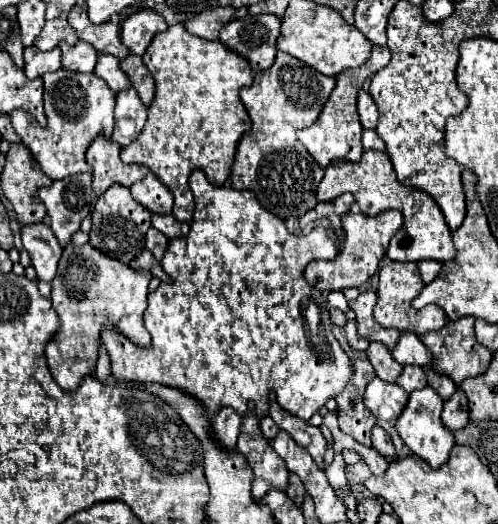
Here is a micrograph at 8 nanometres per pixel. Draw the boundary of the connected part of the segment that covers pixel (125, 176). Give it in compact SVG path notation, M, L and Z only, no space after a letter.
M102 135L86 151L86 161L92 167L92 189L100 197L108 187L122 185L130 187L132 183L146 177L148 169L144 165L124 165L120 161L120 145L104 139Z

